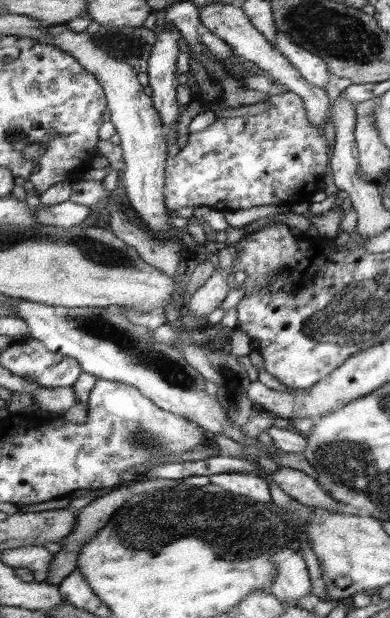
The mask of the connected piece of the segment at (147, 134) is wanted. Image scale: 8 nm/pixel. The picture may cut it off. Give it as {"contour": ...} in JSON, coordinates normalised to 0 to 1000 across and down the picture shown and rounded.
{"contour":[[[172,39],[133,40],[131,53],[128,71],[190,89],[203,95],[205,105],[236,115],[269,141],[285,183],[279,194],[290,197],[297,217],[305,218],[305,236],[323,269],[308,294],[321,301],[336,333],[356,346],[367,362],[377,364],[382,375],[433,372],[433,340],[421,325],[426,259],[433,254],[418,196],[397,178],[390,159],[367,149],[369,141],[356,134],[341,108],[259,76],[238,55],[192,52]]]}

